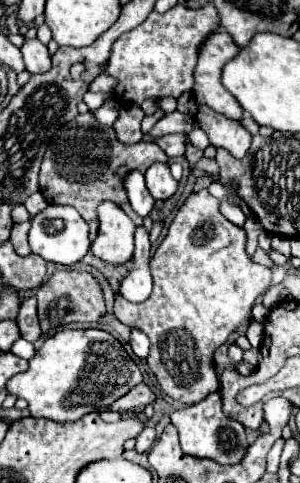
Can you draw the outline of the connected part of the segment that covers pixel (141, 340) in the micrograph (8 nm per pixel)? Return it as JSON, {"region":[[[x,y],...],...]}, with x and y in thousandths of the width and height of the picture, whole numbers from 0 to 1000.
{"region":[[[437,683],[430,712],[437,712],[443,729],[463,741],[490,741],[490,733],[497,733],[497,700],[490,700],[490,692],[477,692],[470,683]]]}

